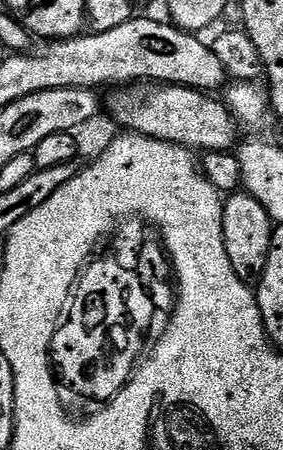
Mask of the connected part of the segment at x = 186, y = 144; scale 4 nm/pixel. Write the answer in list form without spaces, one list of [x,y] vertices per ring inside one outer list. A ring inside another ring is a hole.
[[[139,83],[116,93],[119,94],[111,101],[111,113],[117,124],[124,125],[124,130],[180,145],[183,149],[208,153],[234,150],[240,140],[240,126],[226,104],[222,100],[214,101],[211,98],[214,96],[206,92],[186,89],[184,85]]]

